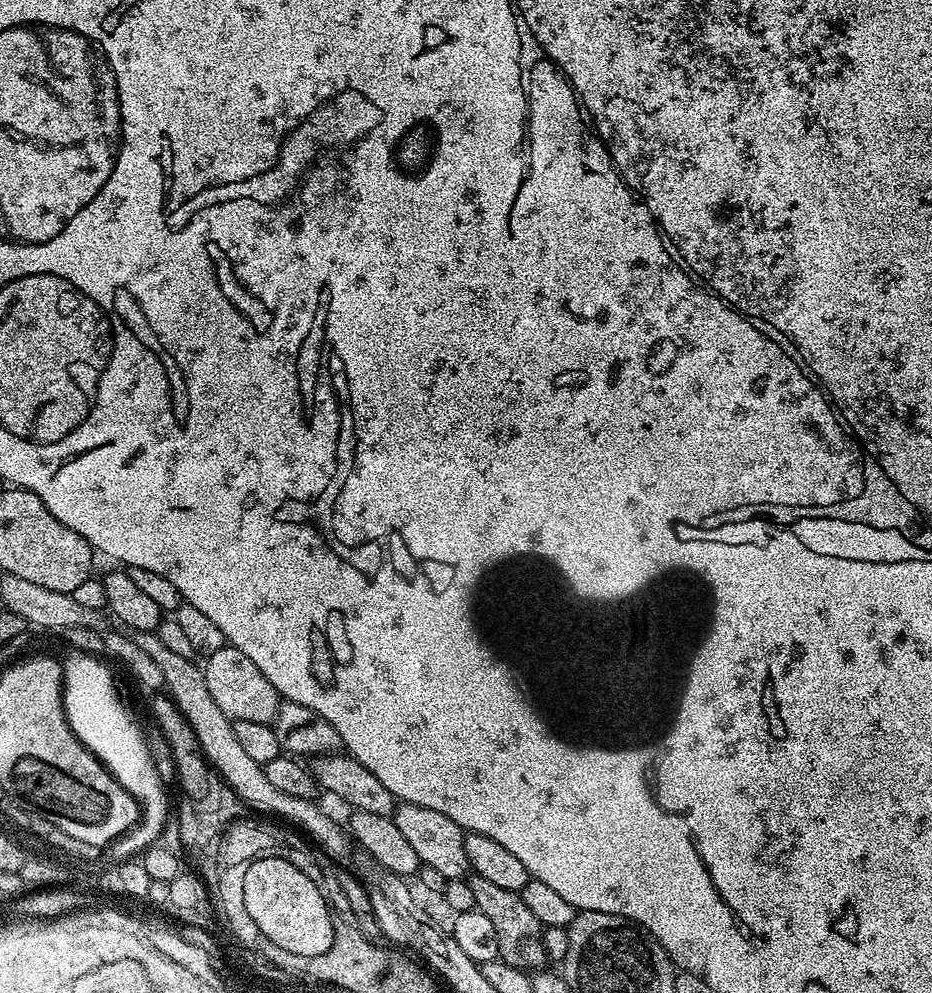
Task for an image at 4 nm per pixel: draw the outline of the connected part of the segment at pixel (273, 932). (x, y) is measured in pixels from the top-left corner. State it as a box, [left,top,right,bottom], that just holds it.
[242,858,334,958]

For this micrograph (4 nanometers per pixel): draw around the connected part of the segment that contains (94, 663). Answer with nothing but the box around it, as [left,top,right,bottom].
[63,651,169,862]

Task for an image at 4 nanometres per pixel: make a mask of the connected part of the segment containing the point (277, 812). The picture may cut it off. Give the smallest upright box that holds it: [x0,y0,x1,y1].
[157,653,354,860]

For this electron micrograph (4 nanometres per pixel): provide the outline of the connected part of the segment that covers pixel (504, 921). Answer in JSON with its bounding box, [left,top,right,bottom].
[467,874,549,970]

